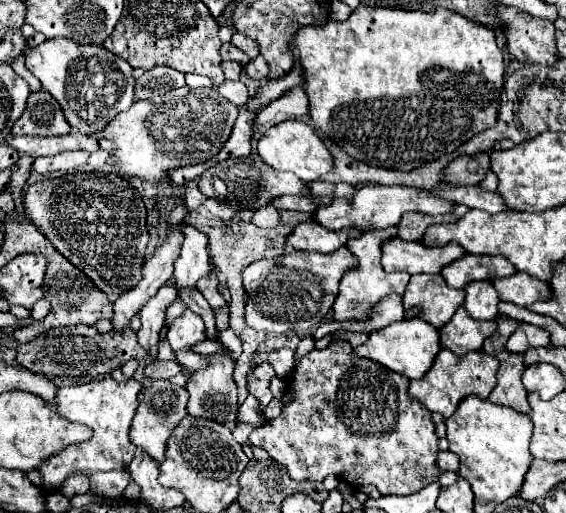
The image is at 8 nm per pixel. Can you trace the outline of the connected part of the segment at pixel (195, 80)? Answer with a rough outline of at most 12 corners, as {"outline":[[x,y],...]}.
{"outline":[[185,74],[186,85],[191,88],[213,86],[210,78]]}

